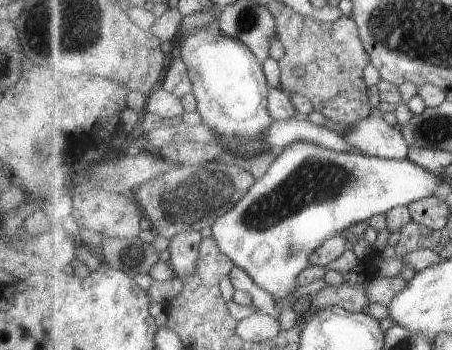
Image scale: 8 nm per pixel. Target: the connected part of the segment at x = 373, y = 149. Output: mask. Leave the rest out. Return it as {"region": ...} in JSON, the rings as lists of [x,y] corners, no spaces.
{"region":[[[377,113],[353,123],[343,135],[356,153],[398,160],[409,158],[410,147],[399,126],[390,125]]]}

